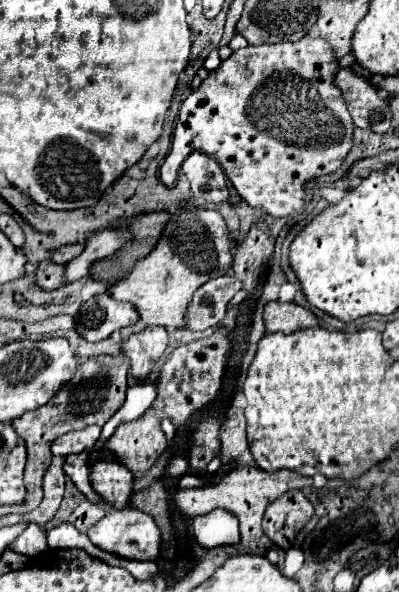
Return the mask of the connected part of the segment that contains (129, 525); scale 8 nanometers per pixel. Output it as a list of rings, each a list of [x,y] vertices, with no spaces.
[[[114,509],[108,515],[104,515],[104,519],[100,519],[96,525],[92,525],[88,529],[88,537],[92,539],[92,543],[96,543],[98,547],[112,551],[124,559],[140,559],[140,561],[154,561],[160,555],[160,545],[162,545],[162,533],[156,525],[156,521],[146,515],[144,511],[138,509]]]

